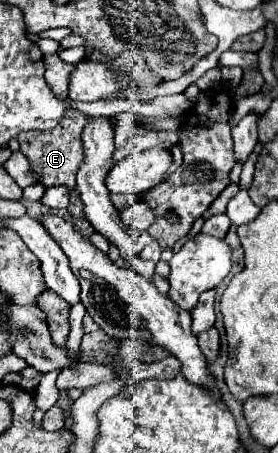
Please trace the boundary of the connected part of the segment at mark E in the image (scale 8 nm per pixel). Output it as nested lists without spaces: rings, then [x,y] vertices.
[[[66,108],[60,124],[56,128],[48,131],[27,131],[20,132],[18,142],[20,142],[20,152],[24,152],[24,156],[28,158],[34,174],[38,174],[38,182],[44,188],[52,188],[52,186],[66,186],[70,190],[70,206],[68,206],[68,214],[72,218],[78,220],[86,220],[84,216],[84,206],[80,200],[80,192],[76,188],[76,172],[80,170],[80,164],[84,162],[84,146],[82,146],[82,128],[86,124],[86,114],[74,110],[74,108]]]

